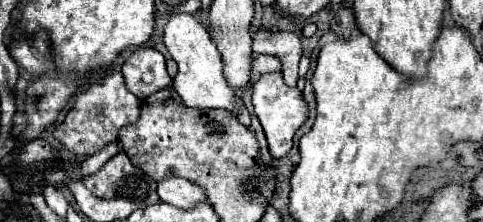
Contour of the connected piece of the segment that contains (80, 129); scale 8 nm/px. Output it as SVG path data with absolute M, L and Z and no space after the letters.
M110 70L102 76L102 84L90 84L84 92L78 94L72 110L64 118L62 124L54 130L54 136L74 154L94 154L104 144L114 142L118 138L118 130L130 122L138 120L140 100L126 88L124 78L120 72Z

